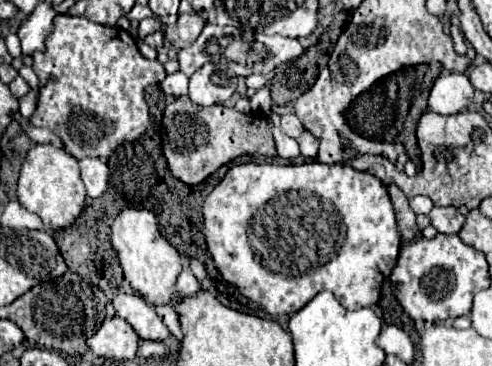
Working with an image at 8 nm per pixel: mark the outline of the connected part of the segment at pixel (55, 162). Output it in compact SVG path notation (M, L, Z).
M39 144L27 152L17 188L17 200L27 212L37 214L51 230L61 230L75 224L77 216L85 210L85 198L87 192L79 178L79 164L71 154L51 144Z

